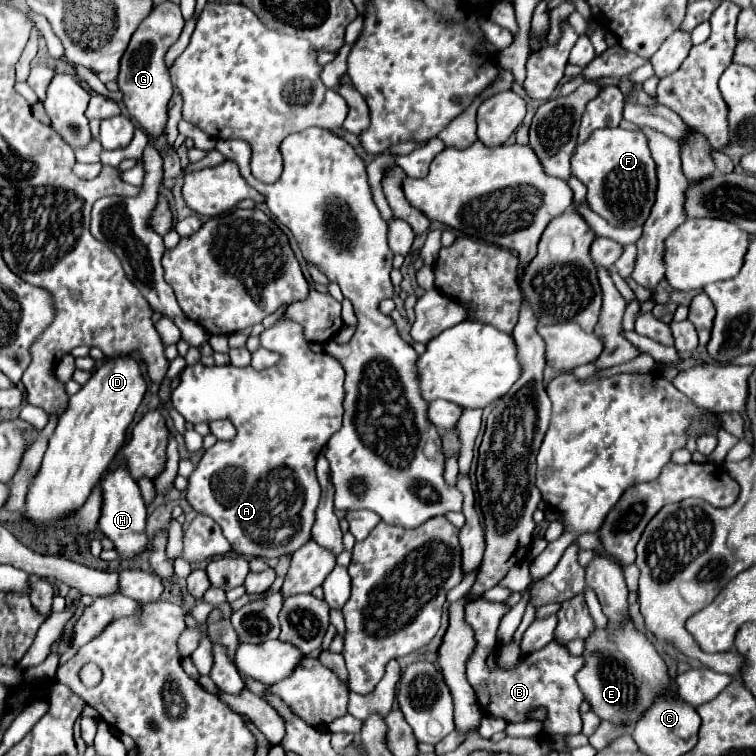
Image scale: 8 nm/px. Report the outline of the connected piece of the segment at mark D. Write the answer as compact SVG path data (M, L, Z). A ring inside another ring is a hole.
M114 356L94 368L92 378L68 400L68 408L60 414L42 466L26 496L26 516L36 526L56 522L86 502L114 454L124 444L126 428L130 426L144 392L146 376L140 362L132 356Z

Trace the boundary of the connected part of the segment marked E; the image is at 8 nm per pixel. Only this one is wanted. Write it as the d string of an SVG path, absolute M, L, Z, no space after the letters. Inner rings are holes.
M628 622L622 630L616 632L594 630L594 634L586 640L584 660L586 664L576 674L576 680L580 682L580 688L592 710L600 718L610 722L634 724L652 704L654 690L670 684L664 660L648 642L648 638L636 632L632 622Z

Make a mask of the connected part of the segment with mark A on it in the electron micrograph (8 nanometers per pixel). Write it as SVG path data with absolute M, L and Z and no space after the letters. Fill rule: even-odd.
M284 314L276 320L276 324L272 328L266 328L262 334L260 334L260 345L269 350L282 354L282 360L272 366L272 368L266 368L266 370L254 370L252 366L248 368L236 368L236 366L204 366L204 364L194 364L194 366L188 366L180 378L180 384L178 388L172 392L172 404L174 408L182 414L187 422L193 424L199 422L211 422L220 420L220 418L228 418L234 422L238 434L234 440L230 442L218 442L214 444L212 448L208 448L200 460L200 464L196 466L196 470L192 472L190 480L188 480L188 490L186 490L186 500L188 504L198 510L200 514L204 516L210 516L214 518L224 536L228 538L228 542L232 544L232 550L236 554L242 554L242 556L260 556L260 558L280 558L284 554L292 554L296 552L300 546L304 546L304 542L310 540L310 530L312 530L312 524L314 524L314 512L316 512L316 506L318 506L318 500L320 500L320 486L318 486L318 480L316 480L316 472L314 472L314 464L316 464L316 456L318 452L326 446L326 442L330 440L330 436L334 432L340 430L342 426L342 416L344 416L344 408L342 408L342 400L344 400L344 368L342 364L328 356L328 354L322 354L322 352L312 352L308 348L308 342L304 340L304 332L300 330L300 324L284 318Z

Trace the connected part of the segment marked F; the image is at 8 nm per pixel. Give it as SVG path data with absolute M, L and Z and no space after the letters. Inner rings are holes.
M600 128L576 148L572 156L572 174L588 188L588 204L608 224L616 228L642 226L654 206L656 166L648 150L644 132L624 128Z

